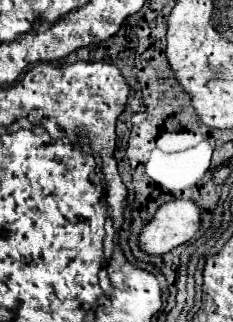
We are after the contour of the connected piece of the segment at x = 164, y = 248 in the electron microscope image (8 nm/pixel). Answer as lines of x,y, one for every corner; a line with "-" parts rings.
190,200
162,204
138,234
140,248
150,256
162,256
188,242
200,230
200,210

